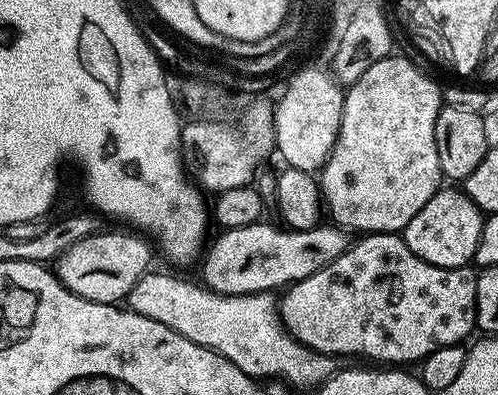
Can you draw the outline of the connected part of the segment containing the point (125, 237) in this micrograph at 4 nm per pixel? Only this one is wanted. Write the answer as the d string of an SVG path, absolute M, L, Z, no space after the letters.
M101 230L76 242L59 256L56 261L56 275L64 287L80 298L88 298L97 304L118 304L125 301L138 279L146 275L151 267L151 241L137 231L122 231L126 232Z

